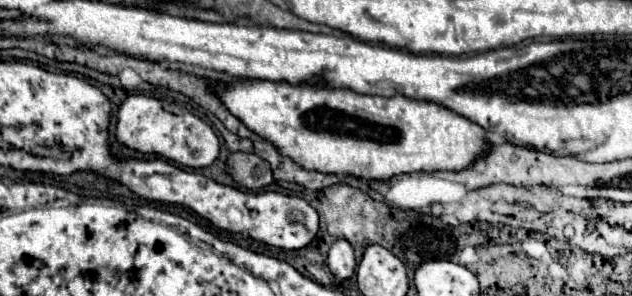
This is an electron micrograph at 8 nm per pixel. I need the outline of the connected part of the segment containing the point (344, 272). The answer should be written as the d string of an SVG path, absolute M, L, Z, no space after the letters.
M347 240L333 242L333 246L327 254L327 266L329 266L331 274L339 280L345 280L345 278L353 276L355 256L353 256L353 248L351 248L351 244L347 244Z

